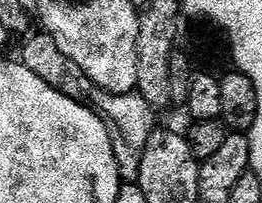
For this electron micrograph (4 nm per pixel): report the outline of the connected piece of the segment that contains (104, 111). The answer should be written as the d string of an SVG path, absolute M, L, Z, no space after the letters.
M36 32L24 41L27 42L23 45L21 64L29 67L29 71L33 71L33 75L37 75L37 79L45 79L45 83L49 83L49 87L61 91L61 95L92 109L107 122L107 130L111 133L113 155L117 159L120 178L127 183L138 182L141 171L141 155L145 155L145 143L149 143L149 139L155 134L157 128L156 110L138 91L110 93L97 87L97 83L93 83L93 79L89 79L89 75L85 75L85 71L81 71L81 67L77 67L77 63L73 63L73 59L69 59L69 55L62 53L61 47L57 47L57 43L53 43L53 39L47 33Z

